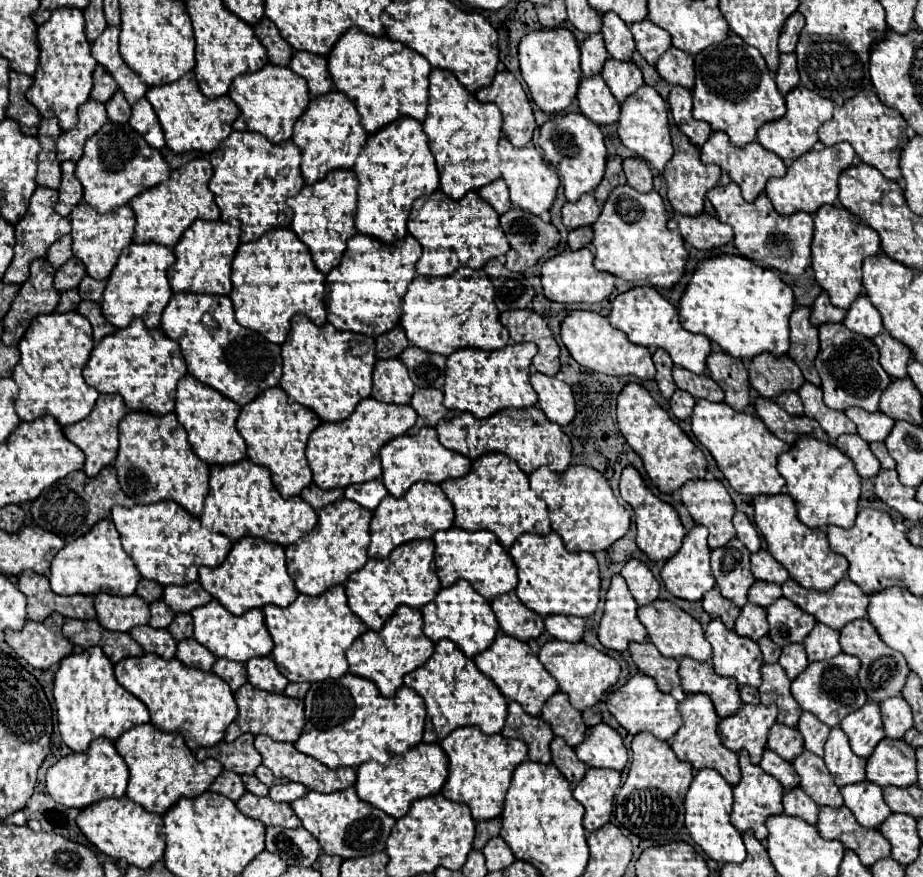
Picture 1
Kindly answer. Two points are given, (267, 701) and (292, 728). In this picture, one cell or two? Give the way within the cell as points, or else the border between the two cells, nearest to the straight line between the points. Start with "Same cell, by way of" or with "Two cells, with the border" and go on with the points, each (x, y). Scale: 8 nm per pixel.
Same cell, by way of (275, 716)

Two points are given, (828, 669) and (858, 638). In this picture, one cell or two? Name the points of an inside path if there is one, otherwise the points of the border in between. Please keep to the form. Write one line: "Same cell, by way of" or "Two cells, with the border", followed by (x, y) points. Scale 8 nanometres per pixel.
Two cells, with the border (841, 651), (857, 656), (857, 659), (860, 659), (860, 684), (866, 691), (869, 701)

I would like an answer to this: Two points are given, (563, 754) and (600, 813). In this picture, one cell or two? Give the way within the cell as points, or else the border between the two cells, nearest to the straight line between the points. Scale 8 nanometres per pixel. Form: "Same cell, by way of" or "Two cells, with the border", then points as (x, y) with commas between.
Two cells, with the border (572, 788), (576, 787), (582, 781), (582, 778), (584, 778), (584, 776), (586, 775), (586, 772), (588, 771), (589, 767)

